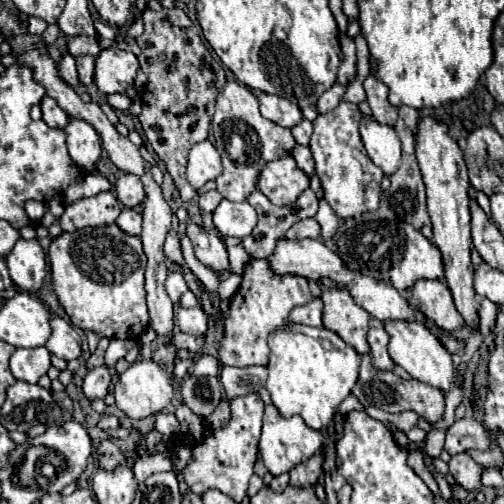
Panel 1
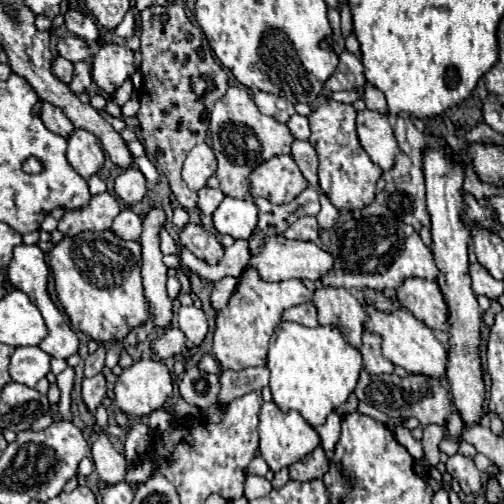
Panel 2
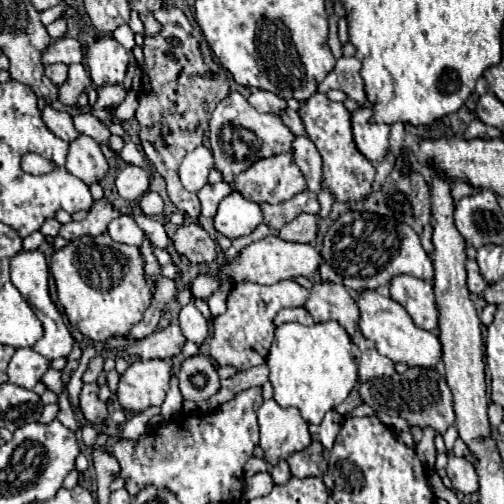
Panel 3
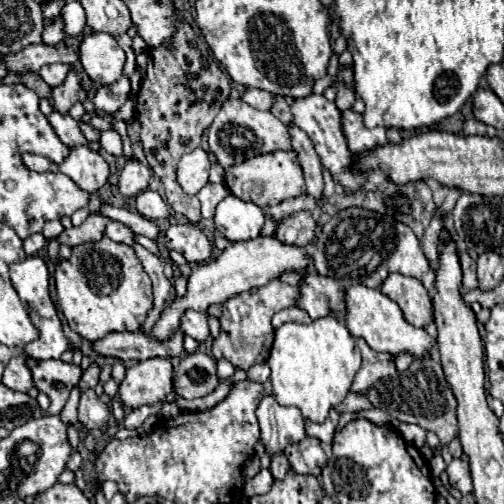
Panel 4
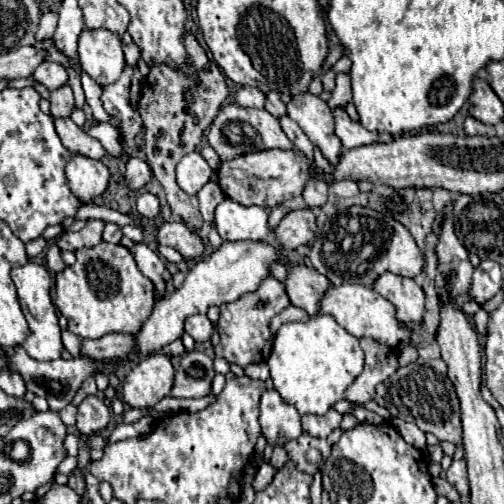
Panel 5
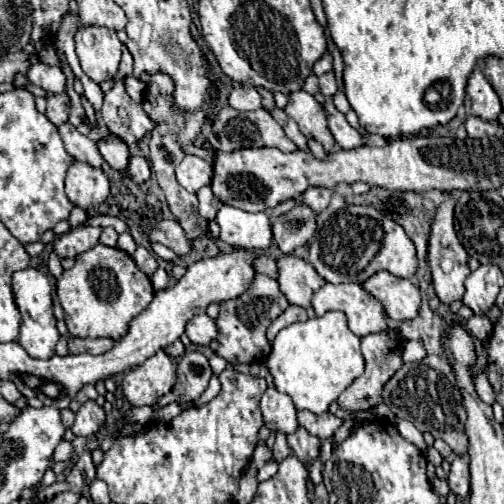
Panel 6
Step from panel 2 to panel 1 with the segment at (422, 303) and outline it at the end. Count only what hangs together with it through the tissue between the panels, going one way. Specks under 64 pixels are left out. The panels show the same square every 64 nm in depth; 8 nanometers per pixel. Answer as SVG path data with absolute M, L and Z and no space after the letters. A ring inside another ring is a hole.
M420 280L410 288L412 304L420 308L426 316L432 316L440 328L446 332L455 333L466 328L462 314L454 306L454 298L446 282L440 280Z

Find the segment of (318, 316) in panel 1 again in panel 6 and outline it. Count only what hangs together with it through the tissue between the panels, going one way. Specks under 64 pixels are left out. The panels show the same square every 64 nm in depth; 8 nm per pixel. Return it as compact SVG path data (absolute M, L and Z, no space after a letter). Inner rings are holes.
M288 306L288 308L270 324L268 340L274 340L274 336L276 336L282 328L286 328L288 324L294 324L294 322L298 322L298 320L308 320L306 310L300 308L300 306Z

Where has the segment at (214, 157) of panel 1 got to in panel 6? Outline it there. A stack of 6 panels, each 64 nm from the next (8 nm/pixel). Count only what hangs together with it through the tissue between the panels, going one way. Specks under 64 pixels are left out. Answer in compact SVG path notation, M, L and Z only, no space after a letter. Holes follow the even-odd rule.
M186 154L184 160L176 168L176 178L182 188L188 192L198 192L204 184L210 184L212 180L212 166L192 154Z

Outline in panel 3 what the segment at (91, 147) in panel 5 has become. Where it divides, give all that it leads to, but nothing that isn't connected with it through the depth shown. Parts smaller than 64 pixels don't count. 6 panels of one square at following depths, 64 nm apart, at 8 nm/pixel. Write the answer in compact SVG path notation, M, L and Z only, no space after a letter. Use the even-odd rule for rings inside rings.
M46 106L42 110L42 120L56 136L60 136L66 142L72 142L78 136L78 132L76 132L76 128L72 124L72 116L68 112L64 112L64 110L56 110L52 106Z

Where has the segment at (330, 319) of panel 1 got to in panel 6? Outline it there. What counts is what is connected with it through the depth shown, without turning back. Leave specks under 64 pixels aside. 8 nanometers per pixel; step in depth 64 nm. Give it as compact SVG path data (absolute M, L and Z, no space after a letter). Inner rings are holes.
M284 256L278 260L278 268L280 268L280 290L282 294L288 298L290 304L302 306L308 312L312 310L310 298L312 292L320 290L322 284L326 284L326 280L314 270L314 266L302 258L296 256Z

